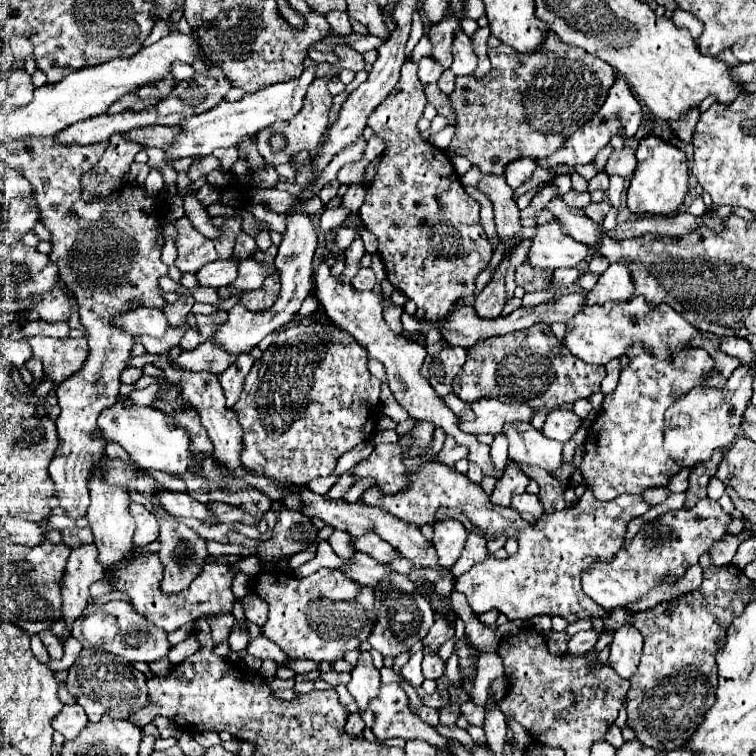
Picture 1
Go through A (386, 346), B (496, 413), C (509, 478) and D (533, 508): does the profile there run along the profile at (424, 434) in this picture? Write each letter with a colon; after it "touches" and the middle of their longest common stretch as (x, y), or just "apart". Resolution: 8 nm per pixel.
A: touches (427, 421)
B: apart
C: apart
D: apart

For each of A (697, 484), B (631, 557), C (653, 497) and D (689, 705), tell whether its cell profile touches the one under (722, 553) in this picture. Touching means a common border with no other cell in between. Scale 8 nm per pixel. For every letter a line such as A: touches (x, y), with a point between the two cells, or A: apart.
A: apart
B: touches (718, 542)
C: apart
D: touches (722, 565)

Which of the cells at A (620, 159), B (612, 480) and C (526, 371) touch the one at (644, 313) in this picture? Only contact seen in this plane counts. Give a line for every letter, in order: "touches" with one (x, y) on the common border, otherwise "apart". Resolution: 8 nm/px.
A: apart
B: touches (652, 353)
C: touches (578, 356)

